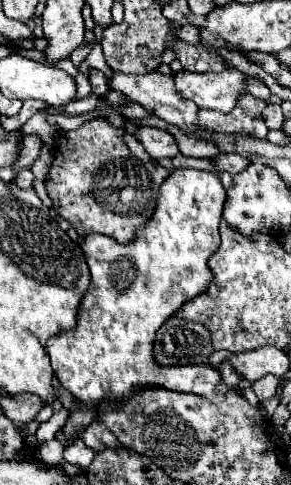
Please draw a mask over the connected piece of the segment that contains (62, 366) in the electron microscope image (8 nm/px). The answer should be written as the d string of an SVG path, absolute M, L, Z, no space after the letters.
M173 170L167 182L159 190L157 210L147 222L145 228L137 232L133 244L119 244L109 236L89 234L83 242L83 254L87 258L91 270L91 286L81 302L79 322L73 330L61 332L47 342L47 352L51 358L51 366L59 384L69 390L75 398L75 410L69 412L69 418L63 426L63 434L77 436L91 422L99 420L101 402L127 402L137 394L143 394L147 388L167 388L179 392L195 392L211 402L221 402L229 388L237 388L243 378L233 370L233 366L223 360L217 370L205 364L199 366L161 366L155 360L155 334L163 326L167 318L171 318L183 304L203 294L213 280L213 272L207 262L209 256L219 248L219 222L223 212L225 188L219 182L215 172L205 170Z

